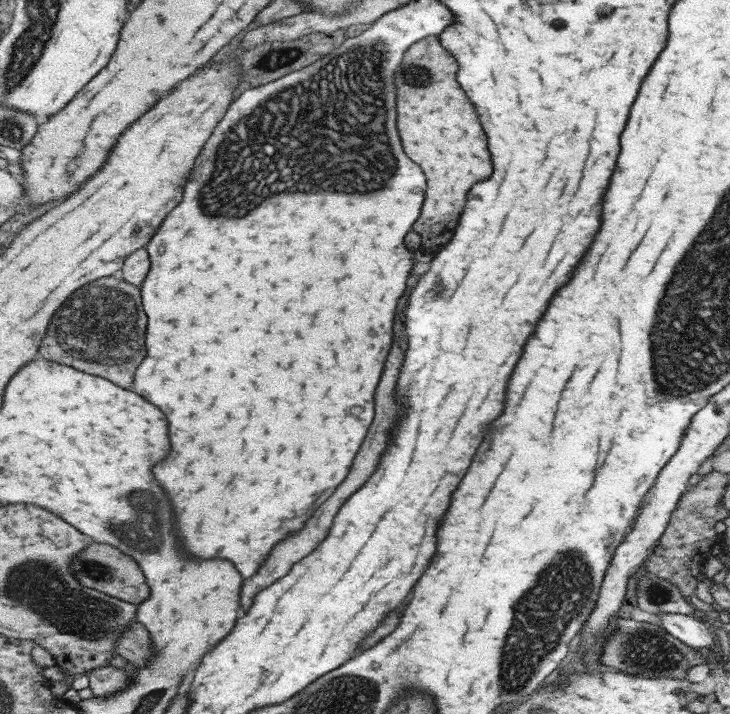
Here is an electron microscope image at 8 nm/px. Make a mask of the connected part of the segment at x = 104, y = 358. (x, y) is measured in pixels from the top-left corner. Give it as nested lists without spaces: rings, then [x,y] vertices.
[[[115,274],[90,282],[65,301],[65,310],[61,306],[45,335],[39,357],[105,376],[123,388],[133,388],[135,370],[147,356],[145,332],[147,314],[143,310],[141,286]]]

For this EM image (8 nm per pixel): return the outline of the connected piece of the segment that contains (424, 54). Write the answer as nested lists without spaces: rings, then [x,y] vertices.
[[[427,36],[413,44],[401,64],[405,68],[401,68],[401,76],[397,76],[397,88],[401,88],[399,130],[405,144],[405,152],[409,152],[409,156],[413,156],[413,160],[417,160],[421,168],[425,168],[426,177],[429,178],[429,196],[426,194],[424,210],[412,231],[421,234],[424,251],[436,254],[448,246],[456,234],[460,218],[470,200],[469,190],[474,188],[477,182],[485,182],[493,174],[493,153],[489,154],[489,136],[485,136],[483,132],[479,114],[458,80],[459,61],[449,49],[441,45],[440,37]]]

